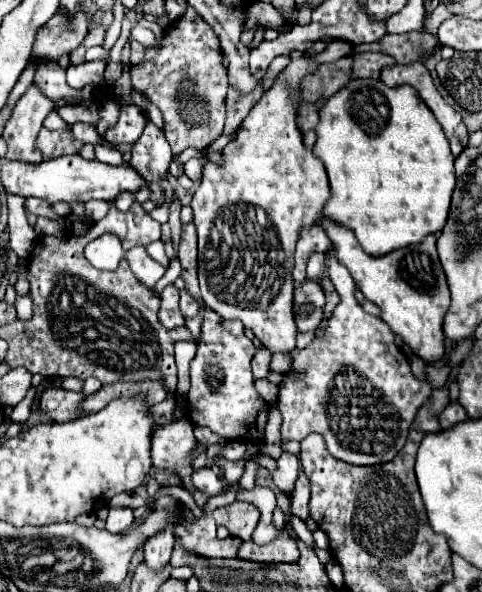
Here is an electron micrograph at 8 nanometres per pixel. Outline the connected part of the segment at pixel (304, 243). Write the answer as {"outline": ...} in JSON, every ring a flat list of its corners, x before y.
{"outline":[[320,224,302,228,298,244,296,244,296,266,292,270,294,280,300,284,306,280,306,262,312,254,316,252,328,252,332,248,332,242,328,240,328,236,322,232]]}

